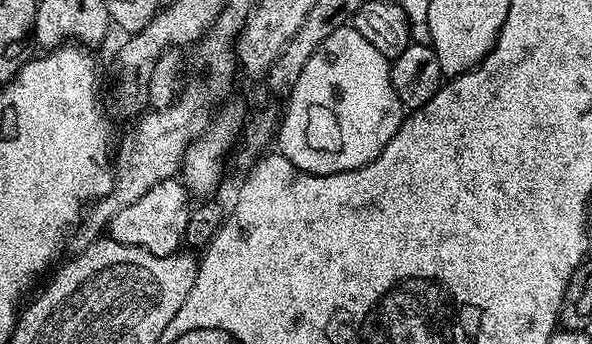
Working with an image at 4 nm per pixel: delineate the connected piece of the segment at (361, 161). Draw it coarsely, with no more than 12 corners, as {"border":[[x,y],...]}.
{"border":[[335,29],[276,137],[312,175],[375,161],[403,118],[390,60]]}

